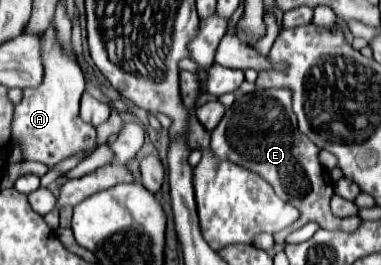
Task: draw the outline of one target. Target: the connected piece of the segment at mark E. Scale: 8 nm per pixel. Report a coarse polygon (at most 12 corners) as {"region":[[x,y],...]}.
{"region":[[285,87],[239,95],[211,131],[215,157],[259,173],[301,217],[331,213],[321,149],[301,135]]}

